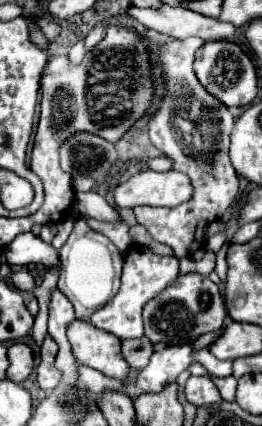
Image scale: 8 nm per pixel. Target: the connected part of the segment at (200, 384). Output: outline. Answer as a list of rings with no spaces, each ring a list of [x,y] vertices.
[[[190,376],[184,386],[184,396],[194,406],[212,406],[222,402],[222,396],[210,378]]]

